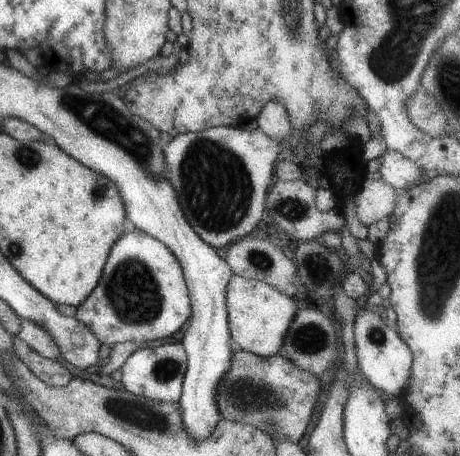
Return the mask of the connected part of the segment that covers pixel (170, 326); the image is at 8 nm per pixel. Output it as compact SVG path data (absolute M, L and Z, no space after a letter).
M135 229L115 241L103 274L91 295L77 307L75 318L91 327L101 344L165 339L178 332L191 316L183 271L167 245Z

